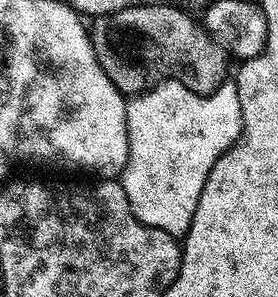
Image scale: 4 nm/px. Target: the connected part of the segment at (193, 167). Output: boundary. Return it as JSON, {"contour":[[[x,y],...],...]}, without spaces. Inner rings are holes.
{"contour":[[[225,79],[213,93],[198,98],[184,92],[180,85],[166,84],[152,96],[141,98],[127,111],[128,162],[118,180],[130,199],[134,215],[143,225],[158,227],[171,237],[180,239],[187,233],[194,219],[194,207],[198,207],[198,195],[206,187],[206,175],[210,167],[232,144],[242,131],[242,107],[238,103],[238,87],[235,80]]]}

